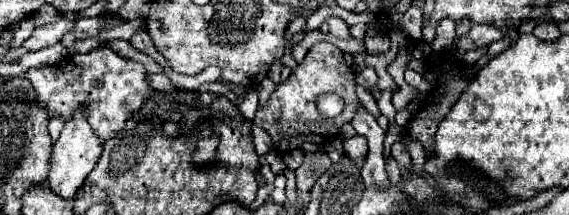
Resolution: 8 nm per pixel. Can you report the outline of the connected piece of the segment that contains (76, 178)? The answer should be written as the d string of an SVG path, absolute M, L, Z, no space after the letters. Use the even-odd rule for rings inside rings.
M77 111L75 117L71 121L67 121L65 127L61 129L61 135L59 135L57 143L53 143L53 153L49 157L49 175L47 175L47 185L51 187L51 191L57 193L59 197L73 199L77 189L83 185L85 177L97 165L97 159L99 159L101 151L103 151L103 147L99 145L97 135L93 133L91 125L87 125L83 113Z

